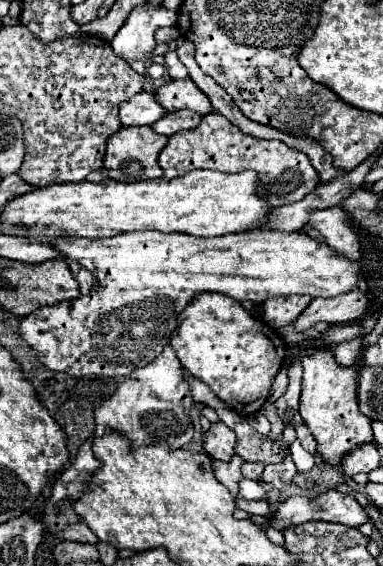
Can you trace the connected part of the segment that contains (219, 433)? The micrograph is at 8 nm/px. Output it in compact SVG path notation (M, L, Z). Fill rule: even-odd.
M213 423L211 429L205 435L205 451L219 461L231 461L231 457L235 455L235 433L219 423Z

